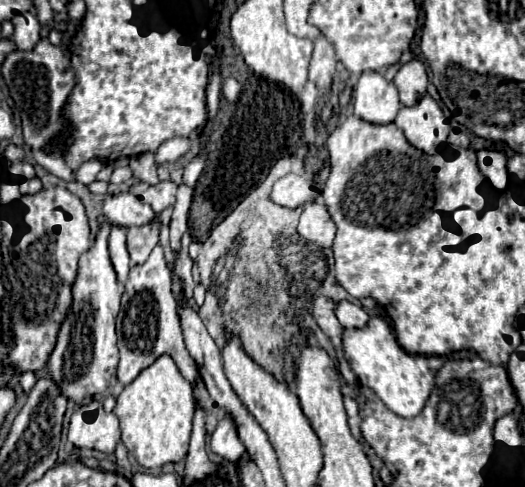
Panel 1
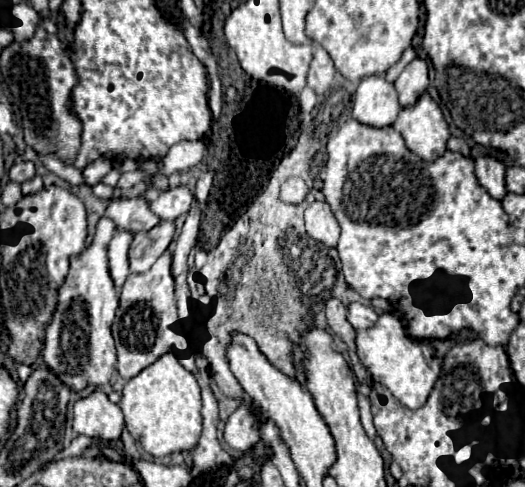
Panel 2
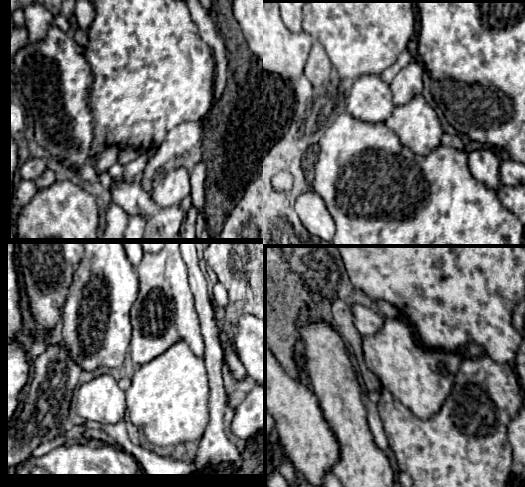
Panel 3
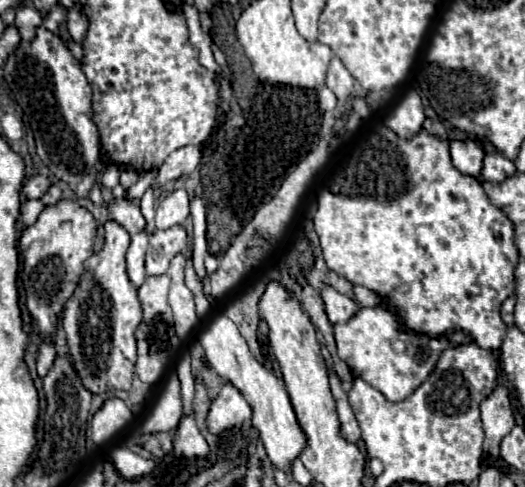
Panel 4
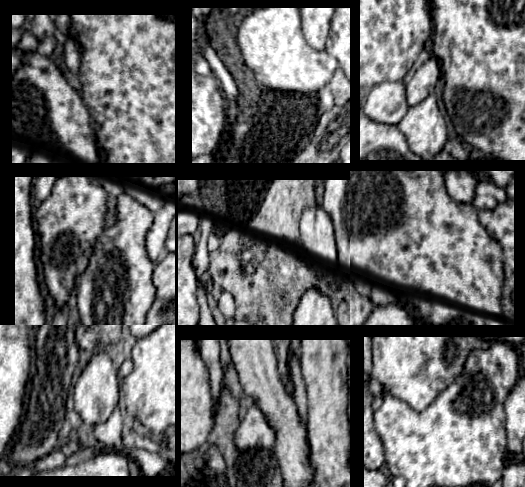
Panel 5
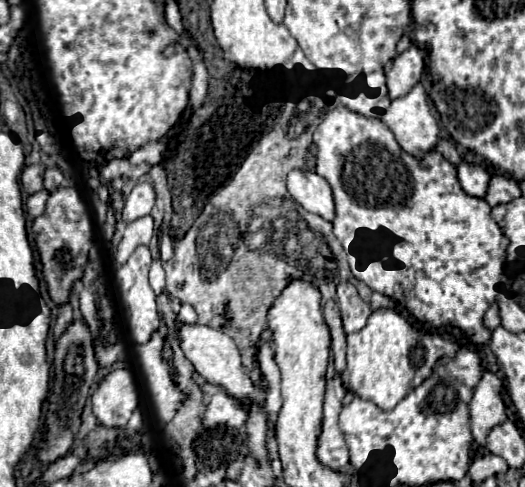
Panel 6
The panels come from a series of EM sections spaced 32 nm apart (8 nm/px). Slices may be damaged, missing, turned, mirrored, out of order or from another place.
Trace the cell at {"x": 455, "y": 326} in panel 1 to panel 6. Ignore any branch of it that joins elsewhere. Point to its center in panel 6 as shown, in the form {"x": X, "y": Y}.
{"x": 409, "y": 232}

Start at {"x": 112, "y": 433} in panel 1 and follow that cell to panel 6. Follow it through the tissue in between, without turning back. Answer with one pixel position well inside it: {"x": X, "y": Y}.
{"x": 115, "y": 396}

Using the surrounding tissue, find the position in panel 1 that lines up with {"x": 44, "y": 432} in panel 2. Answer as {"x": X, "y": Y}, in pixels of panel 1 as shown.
{"x": 39, "y": 442}

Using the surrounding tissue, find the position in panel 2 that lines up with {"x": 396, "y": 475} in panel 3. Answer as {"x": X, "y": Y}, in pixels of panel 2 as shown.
{"x": 386, "y": 466}

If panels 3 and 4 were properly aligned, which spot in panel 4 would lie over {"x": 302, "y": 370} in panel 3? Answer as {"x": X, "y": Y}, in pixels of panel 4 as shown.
{"x": 271, "y": 358}

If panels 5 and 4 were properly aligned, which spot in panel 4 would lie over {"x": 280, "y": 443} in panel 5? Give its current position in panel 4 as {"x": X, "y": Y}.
{"x": 262, "y": 413}

